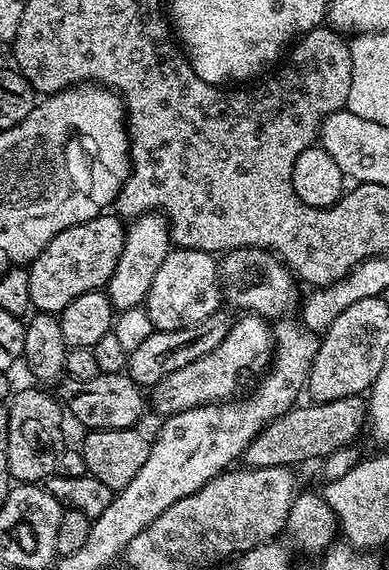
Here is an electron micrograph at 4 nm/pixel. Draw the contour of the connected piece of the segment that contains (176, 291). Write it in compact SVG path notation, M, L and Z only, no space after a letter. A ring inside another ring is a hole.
M175 247L164 258L156 278L152 278L152 290L148 290L144 305L148 318L152 318L157 331L174 331L204 323L219 311L222 292L218 289L220 264L209 252Z

